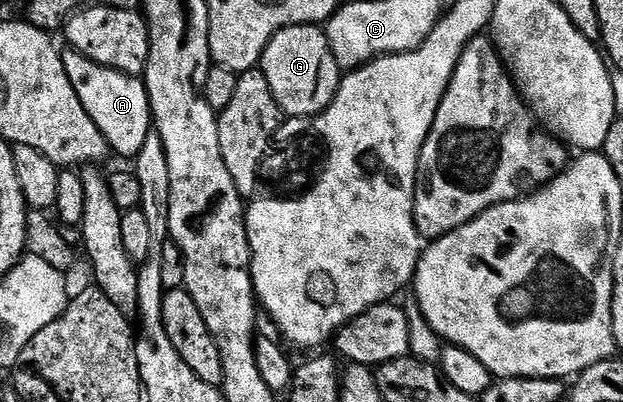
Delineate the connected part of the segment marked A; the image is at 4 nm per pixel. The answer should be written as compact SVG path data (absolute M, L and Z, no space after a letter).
M71 48L65 49L63 55L66 76L70 76L70 84L74 84L74 92L78 92L82 108L86 108L90 120L94 120L102 136L106 136L109 149L128 160L135 159L136 154L142 152L142 144L146 144L146 136L154 130L152 109L143 81L139 77L94 64Z

